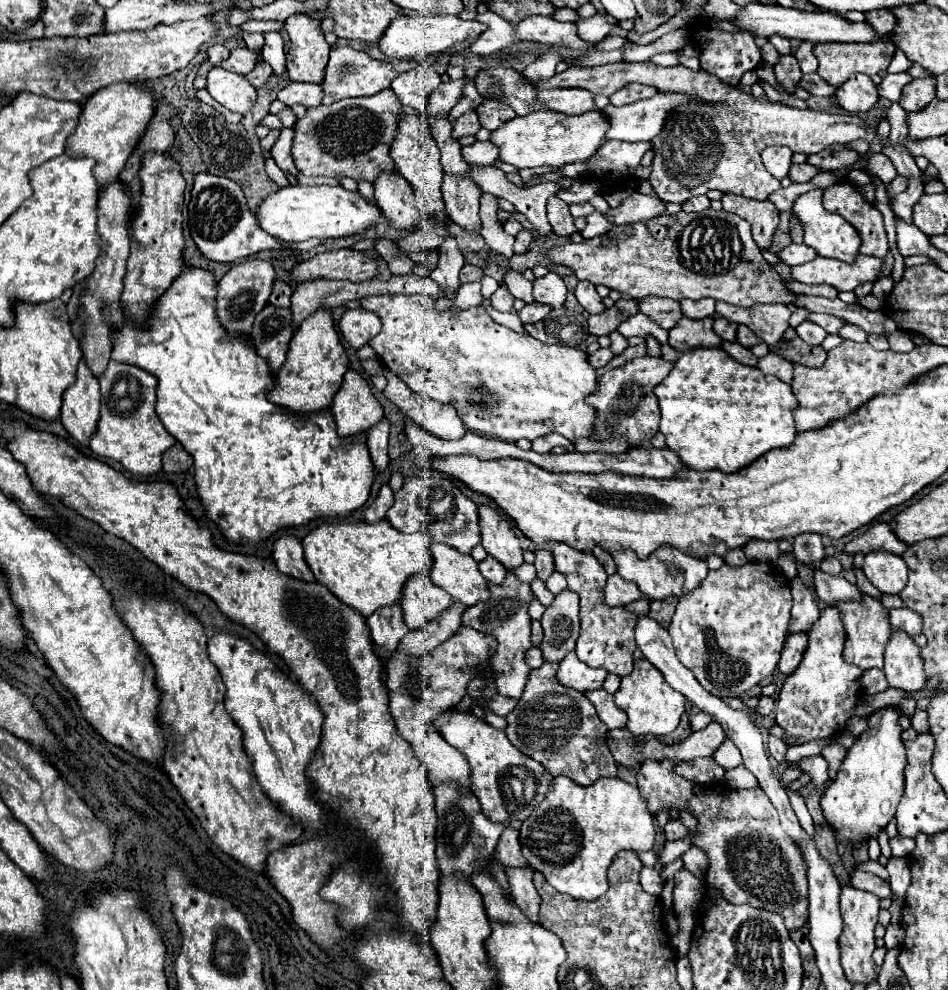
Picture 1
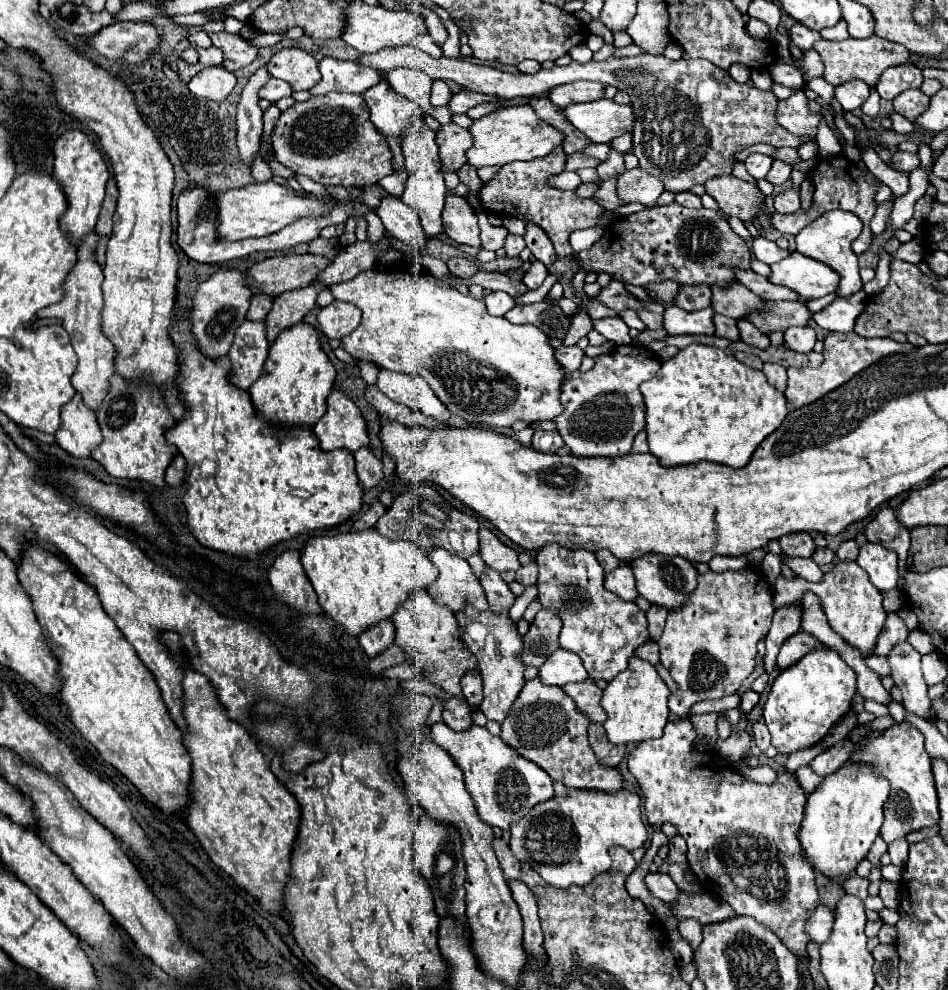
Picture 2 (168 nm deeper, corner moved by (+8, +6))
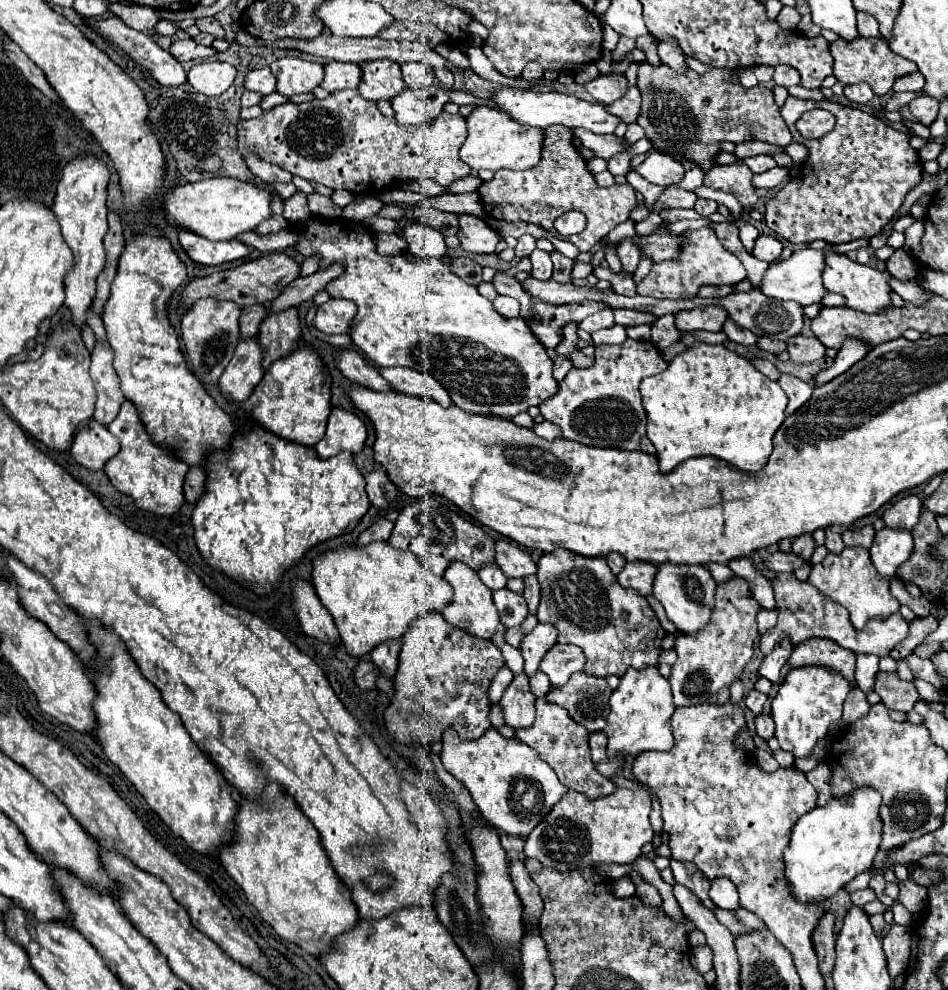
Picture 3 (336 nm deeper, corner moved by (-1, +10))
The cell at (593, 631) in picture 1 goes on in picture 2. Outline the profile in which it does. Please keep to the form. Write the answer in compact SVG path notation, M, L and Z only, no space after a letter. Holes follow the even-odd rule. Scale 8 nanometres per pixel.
M548 543L536 553L536 563L540 569L538 599L542 607L556 609L562 619L560 647L580 655L590 679L612 681L626 669L634 649L648 641L644 611L604 589L604 571L590 551L572 551Z

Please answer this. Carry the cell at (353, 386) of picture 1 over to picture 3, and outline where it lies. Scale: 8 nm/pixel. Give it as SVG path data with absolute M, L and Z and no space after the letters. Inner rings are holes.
M333 409L327 419L325 439L321 439L315 445L315 449L319 451L317 455L321 459L329 459L341 451L349 451L355 455L363 449L365 439L367 439L367 429L357 415L343 409Z

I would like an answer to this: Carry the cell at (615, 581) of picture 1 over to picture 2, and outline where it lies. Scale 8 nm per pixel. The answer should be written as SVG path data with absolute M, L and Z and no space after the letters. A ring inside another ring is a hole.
M620 565L614 571L606 573L604 587L624 601L634 601L638 597L636 583L634 583L634 573L628 565Z

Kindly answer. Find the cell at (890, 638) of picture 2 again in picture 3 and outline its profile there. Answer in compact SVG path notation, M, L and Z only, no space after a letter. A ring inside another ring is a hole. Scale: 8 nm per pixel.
M777 573L777 577L771 579L771 585L775 593L779 619L777 619L777 625L771 631L763 633L759 639L759 649L763 651L763 655L771 653L781 637L789 637L791 645L799 645L807 639L821 637L821 639L831 639L841 647L851 649L853 653L873 653L877 657L885 657L909 633L909 625L901 617L901 613L893 613L885 619L873 617L865 629L855 629L849 621L849 611L845 611L843 605L819 593L811 583L799 581L793 573Z

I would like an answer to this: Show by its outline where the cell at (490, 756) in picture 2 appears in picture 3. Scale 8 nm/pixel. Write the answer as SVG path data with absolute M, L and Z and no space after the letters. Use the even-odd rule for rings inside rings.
M447 729L439 757L445 769L467 787L479 807L479 813L491 825L509 835L527 837L567 791L555 771L541 757L537 757L535 749L517 739L501 737L497 729L489 729L483 737L471 743L461 741L453 729Z

